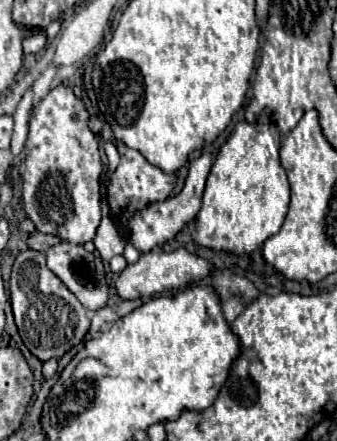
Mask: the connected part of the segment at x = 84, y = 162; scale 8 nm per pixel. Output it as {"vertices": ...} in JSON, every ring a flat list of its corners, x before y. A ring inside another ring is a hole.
{"vertices":[[57,86,37,104,25,142,23,210,37,230,73,244,93,240,101,222,99,176,103,174,103,156,87,120,89,112,75,98,73,90,69,86],[75,106,79,106,77,112]]}

